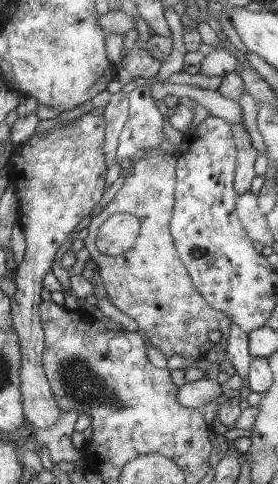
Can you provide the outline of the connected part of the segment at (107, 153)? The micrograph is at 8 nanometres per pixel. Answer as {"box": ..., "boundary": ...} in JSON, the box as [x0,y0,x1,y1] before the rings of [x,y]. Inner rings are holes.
{"box":[103,92,129,168],"boundary":[[[118,92],[112,95],[111,100],[106,105],[103,117],[107,125],[105,130],[104,158],[107,168],[114,164],[118,158],[116,151],[119,145],[119,136],[129,120],[129,96],[128,94]]]}

